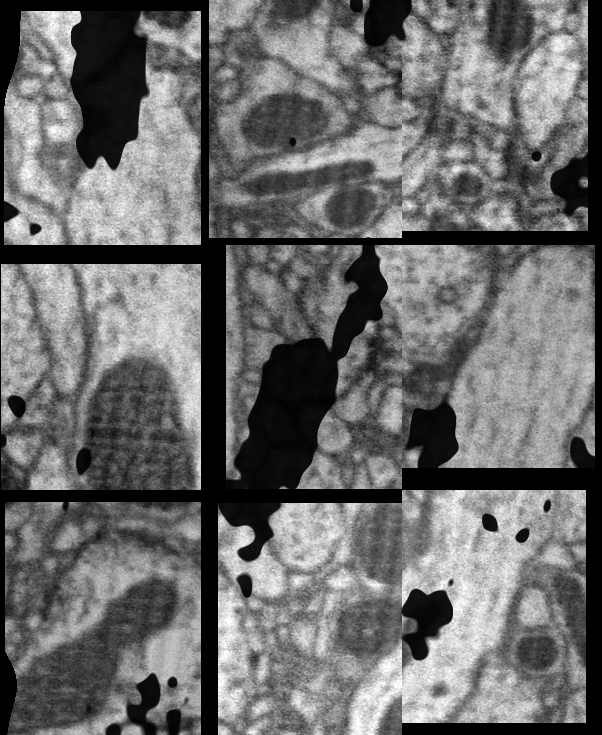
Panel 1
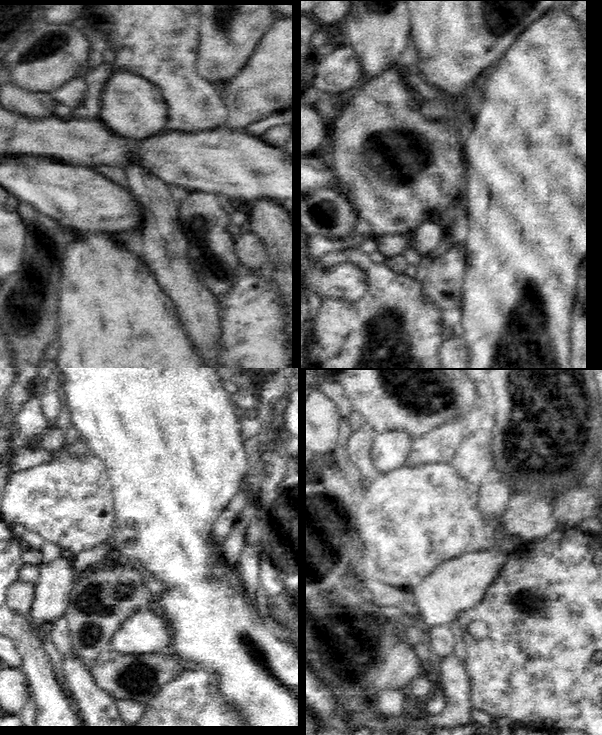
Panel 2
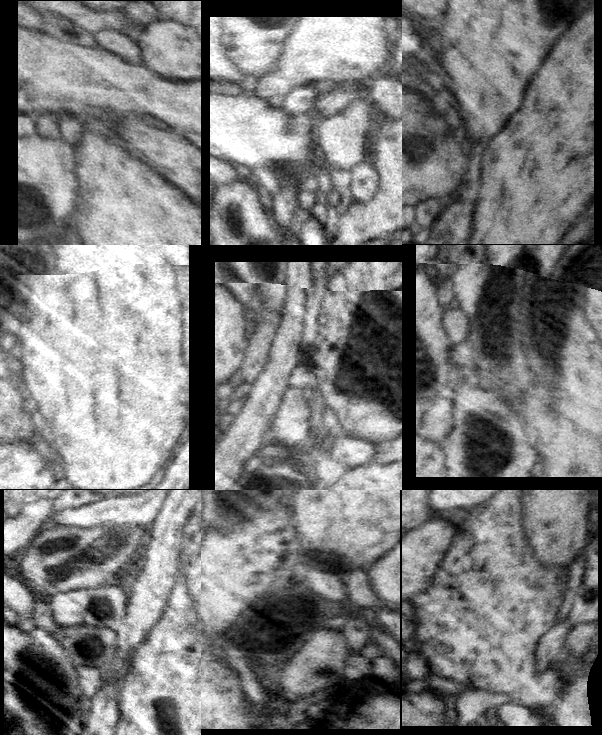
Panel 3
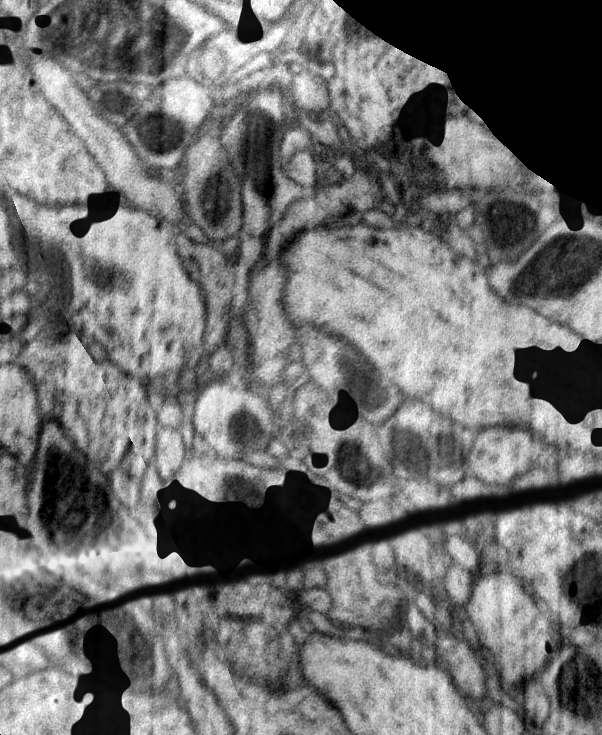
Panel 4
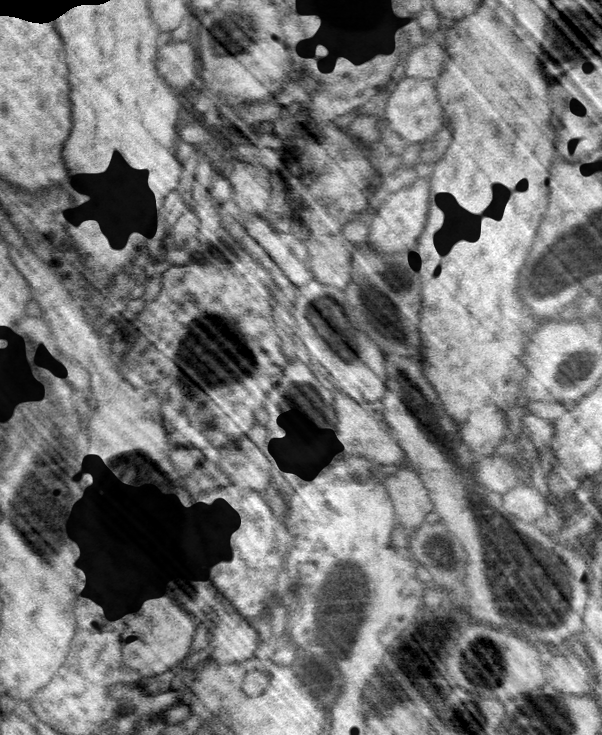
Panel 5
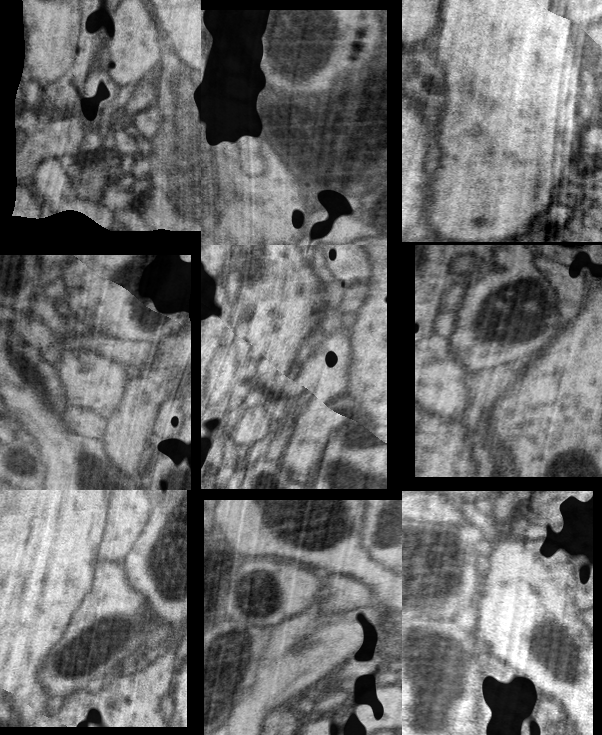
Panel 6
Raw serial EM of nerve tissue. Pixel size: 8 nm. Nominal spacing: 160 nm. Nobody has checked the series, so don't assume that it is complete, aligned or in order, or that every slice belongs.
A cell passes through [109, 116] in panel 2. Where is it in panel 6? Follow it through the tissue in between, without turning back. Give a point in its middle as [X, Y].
[342, 252]

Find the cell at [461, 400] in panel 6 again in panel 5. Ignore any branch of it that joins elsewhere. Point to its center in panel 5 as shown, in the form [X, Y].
[248, 465]

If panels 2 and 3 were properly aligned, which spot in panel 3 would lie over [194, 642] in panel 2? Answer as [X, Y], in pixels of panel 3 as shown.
[130, 607]

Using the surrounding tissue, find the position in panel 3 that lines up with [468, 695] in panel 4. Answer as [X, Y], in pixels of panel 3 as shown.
[432, 27]

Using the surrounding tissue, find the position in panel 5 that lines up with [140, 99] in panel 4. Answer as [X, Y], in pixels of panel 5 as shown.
[505, 690]

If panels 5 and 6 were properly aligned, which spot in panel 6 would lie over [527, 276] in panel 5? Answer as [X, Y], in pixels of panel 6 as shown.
[80, 654]

